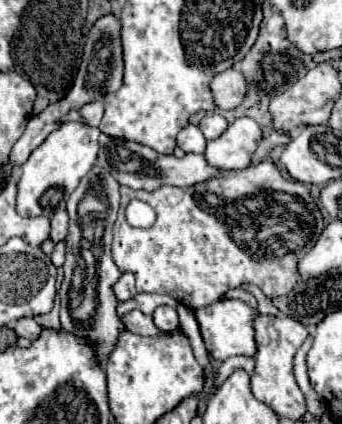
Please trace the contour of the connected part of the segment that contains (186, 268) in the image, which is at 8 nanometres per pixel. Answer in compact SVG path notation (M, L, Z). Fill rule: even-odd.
M263 160L243 170L219 172L215 178L189 188L161 186L153 192L145 192L121 186L121 208L113 226L113 260L121 272L135 274L137 292L169 294L193 310L221 300L229 288L237 288L243 282L253 282L269 298L279 298L289 294L301 280L297 274L297 262L315 246L323 228L321 210L311 198L307 186L281 176L271 160ZM133 198L151 204L157 212L157 220L151 228L143 230L127 224L125 206Z

